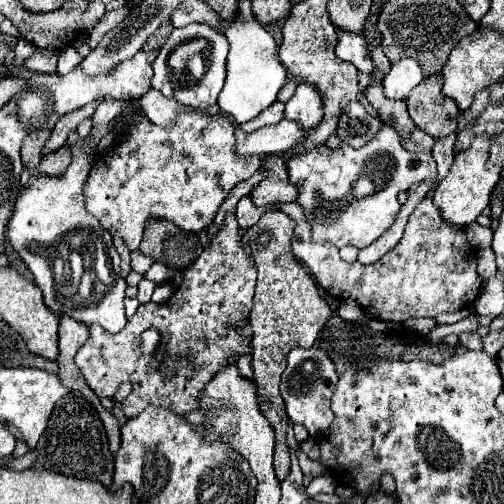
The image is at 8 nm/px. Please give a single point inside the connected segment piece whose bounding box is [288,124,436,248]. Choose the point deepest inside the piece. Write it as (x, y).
(327, 179)

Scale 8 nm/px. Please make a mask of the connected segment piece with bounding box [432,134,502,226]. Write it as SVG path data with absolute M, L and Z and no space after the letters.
M486 134L474 136L470 148L456 154L450 172L434 190L432 202L440 208L442 218L454 226L468 226L468 224L476 222L476 218L482 214L482 210L490 204L490 194L502 172L502 166L494 166L488 162L490 140L494 140L494 136L486 136Z

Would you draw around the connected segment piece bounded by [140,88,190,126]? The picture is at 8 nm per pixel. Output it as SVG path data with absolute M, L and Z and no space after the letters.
M148 90L142 98L140 98L140 106L142 106L142 112L146 114L146 118L158 126L170 126L176 112L182 112L182 110L190 110L190 108L184 108L180 102L172 100L172 98L166 98L162 96L158 90Z

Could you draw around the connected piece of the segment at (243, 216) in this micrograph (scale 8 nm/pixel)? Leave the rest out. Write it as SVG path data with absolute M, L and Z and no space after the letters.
M250 196L240 198L240 202L238 202L238 206L236 206L236 218L238 218L240 228L250 228L250 226L254 226L266 210L268 210L268 208L258 208L258 206L254 206L254 202L250 200Z

